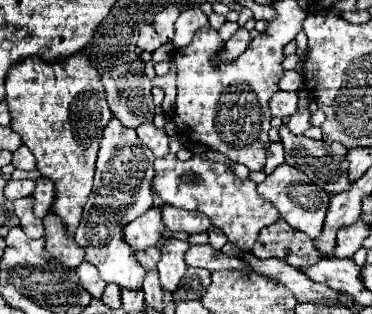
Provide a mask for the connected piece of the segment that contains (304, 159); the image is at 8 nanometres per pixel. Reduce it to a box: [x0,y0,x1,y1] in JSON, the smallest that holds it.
[279,124,351,194]

